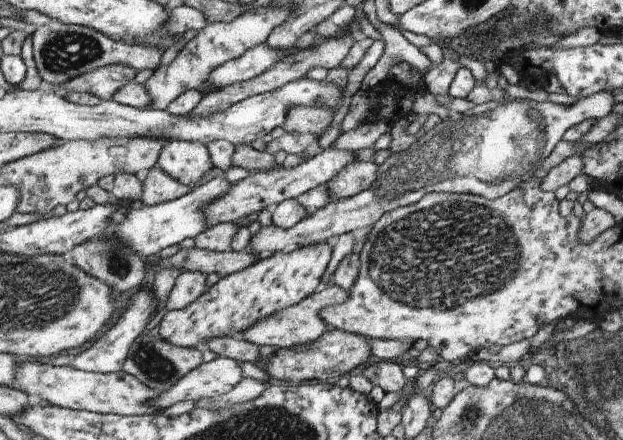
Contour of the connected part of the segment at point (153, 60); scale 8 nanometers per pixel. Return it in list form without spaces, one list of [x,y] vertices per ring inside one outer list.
[[[52,20],[45,26],[40,26],[33,34],[33,58],[43,84],[50,87],[61,84],[76,76],[91,72],[107,65],[123,64],[140,70],[155,70],[163,58],[164,50],[157,45],[117,41],[101,31],[83,25],[66,25]]]

